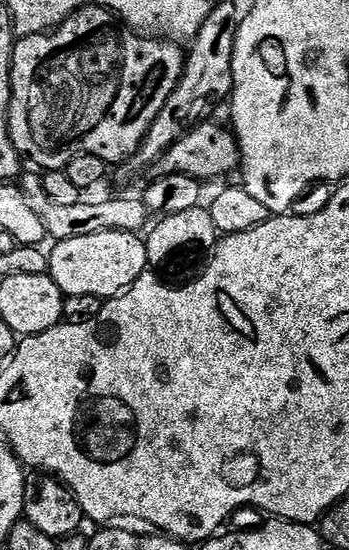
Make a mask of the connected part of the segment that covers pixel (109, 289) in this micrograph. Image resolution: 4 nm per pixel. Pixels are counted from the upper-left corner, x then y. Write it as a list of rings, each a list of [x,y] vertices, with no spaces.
[[[103,230],[76,234],[70,240],[53,245],[48,254],[48,271],[58,288],[69,299],[100,298],[107,300],[123,294],[149,269],[145,239],[131,230]]]

